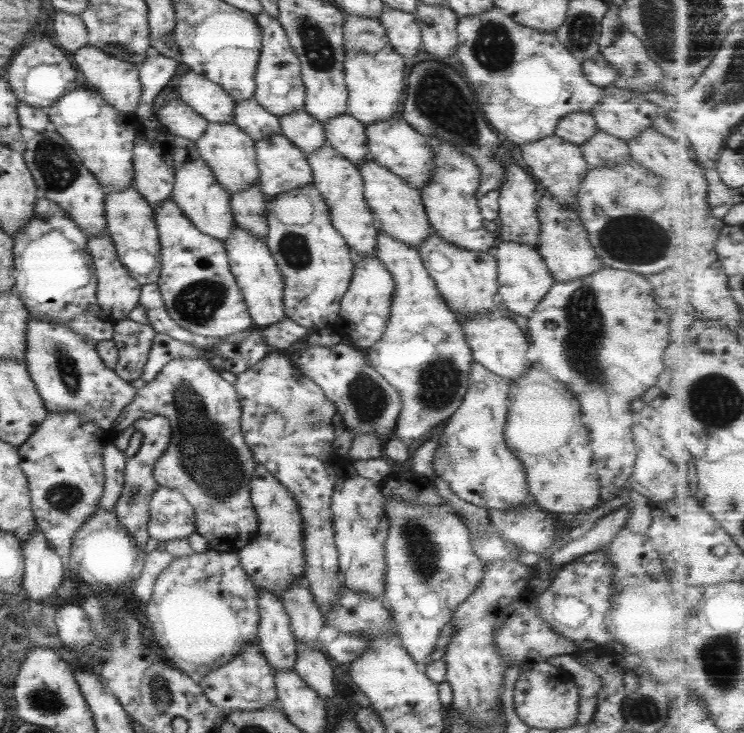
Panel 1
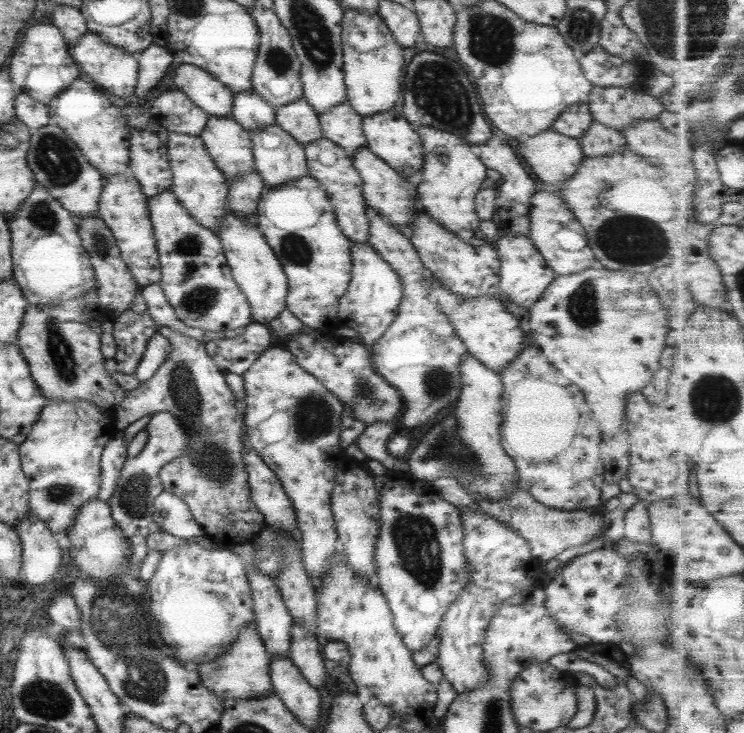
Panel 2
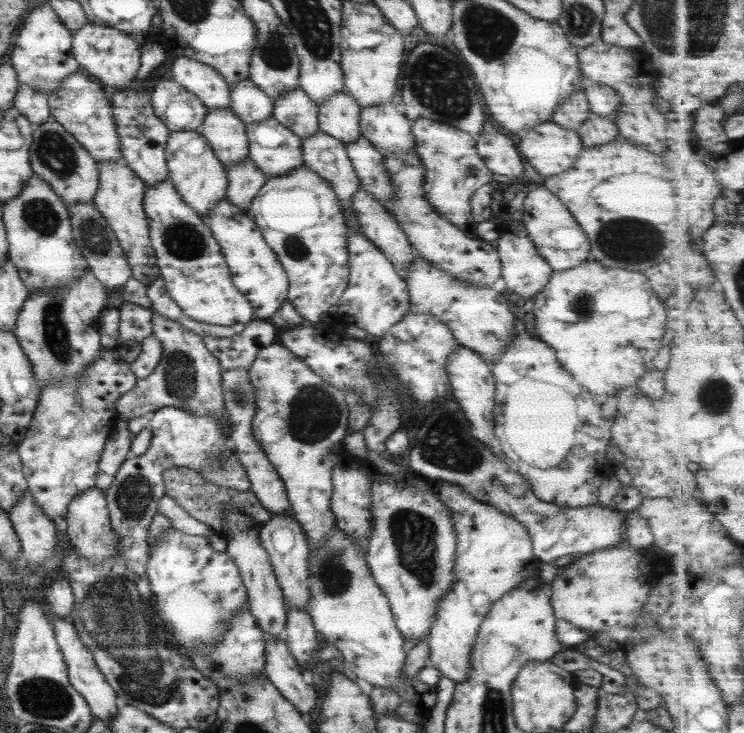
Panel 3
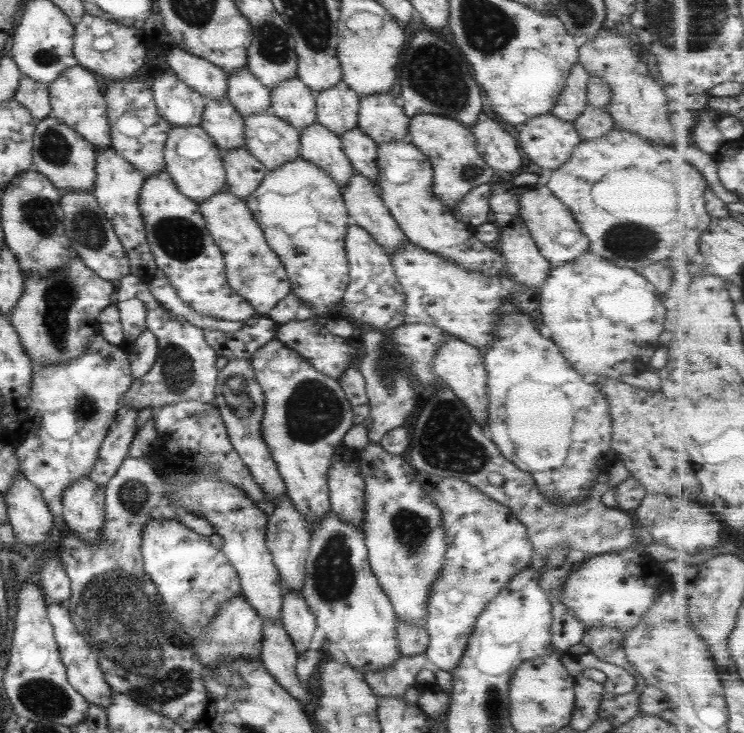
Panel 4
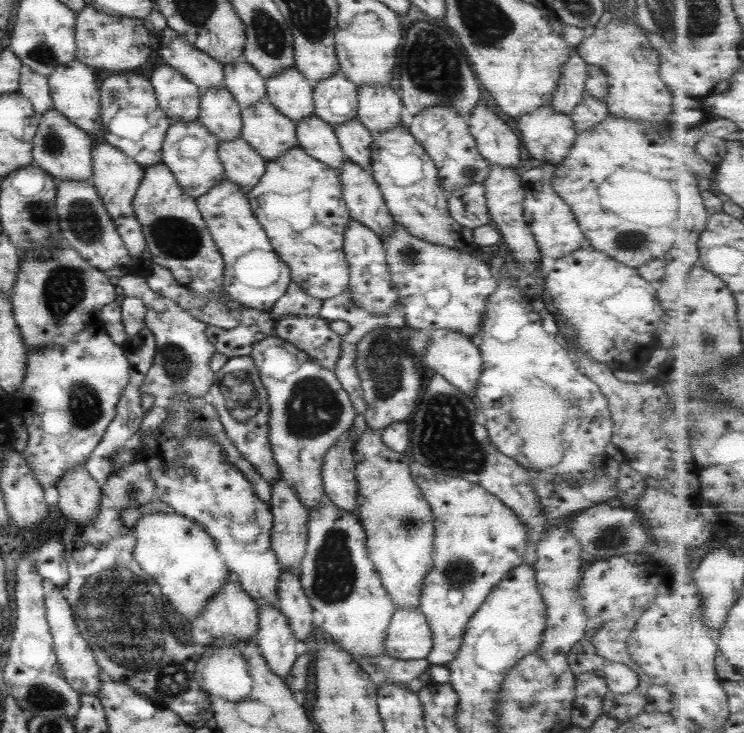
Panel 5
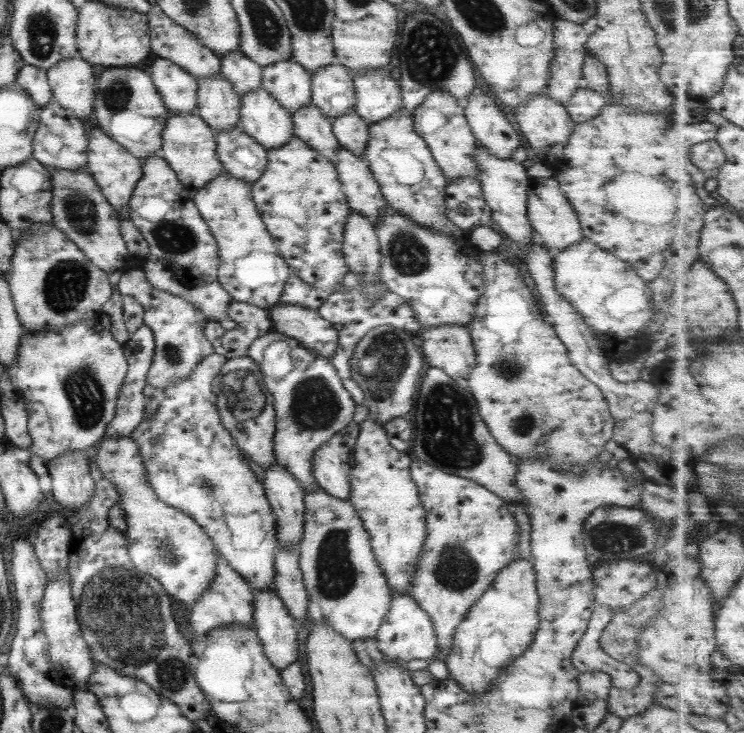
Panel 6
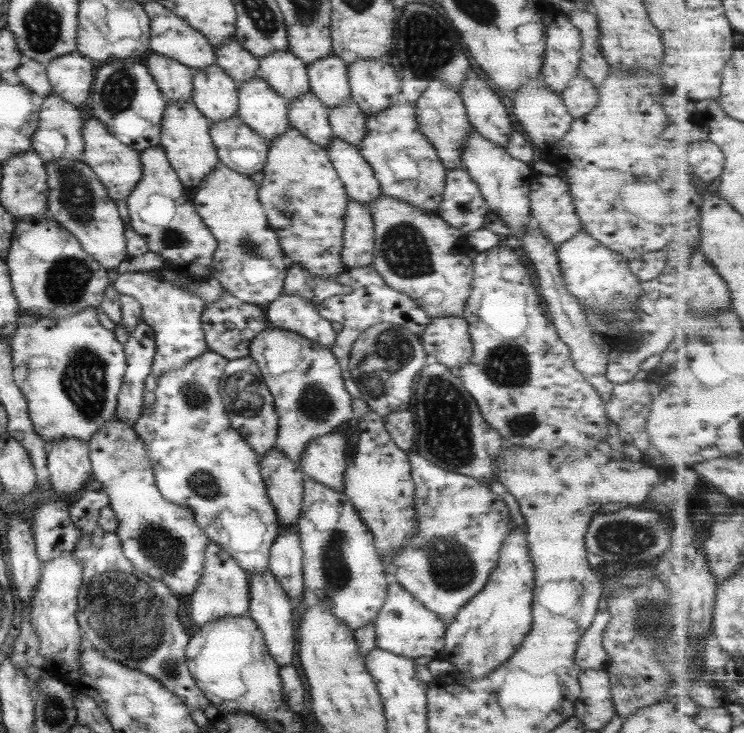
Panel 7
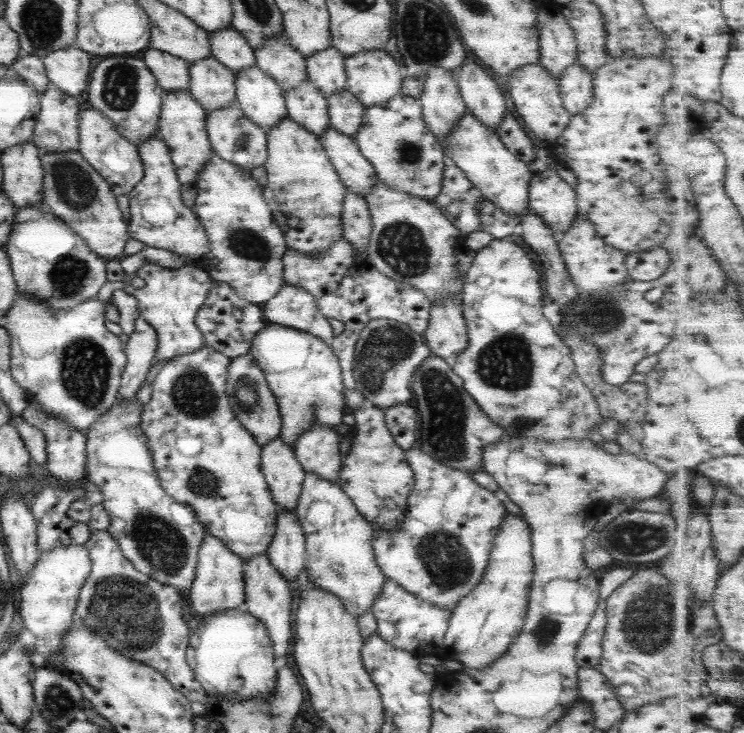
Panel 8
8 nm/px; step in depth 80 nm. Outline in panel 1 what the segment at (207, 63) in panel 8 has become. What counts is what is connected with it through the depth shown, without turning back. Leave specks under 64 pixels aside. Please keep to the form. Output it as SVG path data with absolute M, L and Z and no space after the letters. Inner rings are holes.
M208 123L203 135L194 141L198 155L210 168L214 179L229 195L254 184L258 177L254 142L241 132L235 124Z

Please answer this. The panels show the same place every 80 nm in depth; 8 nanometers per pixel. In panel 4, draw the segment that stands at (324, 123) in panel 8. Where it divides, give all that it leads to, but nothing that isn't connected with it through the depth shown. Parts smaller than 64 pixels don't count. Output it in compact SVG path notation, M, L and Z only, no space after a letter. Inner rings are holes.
M317 122L301 129L298 136L298 156L324 170L343 191L353 170L342 151L340 138Z

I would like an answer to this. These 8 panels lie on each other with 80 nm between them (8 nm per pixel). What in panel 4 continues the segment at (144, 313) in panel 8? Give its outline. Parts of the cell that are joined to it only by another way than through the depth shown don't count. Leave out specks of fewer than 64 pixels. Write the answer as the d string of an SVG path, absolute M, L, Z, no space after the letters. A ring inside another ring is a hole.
M128 274L118 282L115 292L117 302L137 299L143 303L146 329L156 338L157 345L157 354L151 368L124 392L122 405L128 404L137 411L147 406L154 409L185 400L200 400L213 405L213 388L218 371L214 364L217 356L205 342L203 330L193 326L182 316L175 316L170 310L165 310L149 293L146 281Z

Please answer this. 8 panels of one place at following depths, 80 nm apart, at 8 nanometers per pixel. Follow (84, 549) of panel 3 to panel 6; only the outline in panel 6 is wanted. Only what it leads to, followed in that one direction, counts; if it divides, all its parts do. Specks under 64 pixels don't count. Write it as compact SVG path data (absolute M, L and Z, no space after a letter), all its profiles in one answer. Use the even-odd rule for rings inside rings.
M68 450L46 464L51 477L51 495L67 510L82 508L93 495L87 452Z

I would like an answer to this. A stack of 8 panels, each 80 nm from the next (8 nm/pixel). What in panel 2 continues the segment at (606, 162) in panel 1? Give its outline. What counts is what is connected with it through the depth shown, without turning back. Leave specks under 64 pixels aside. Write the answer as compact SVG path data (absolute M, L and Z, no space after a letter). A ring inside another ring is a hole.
M591 122L589 129L578 139L585 157L605 156L624 148L622 134L597 122Z

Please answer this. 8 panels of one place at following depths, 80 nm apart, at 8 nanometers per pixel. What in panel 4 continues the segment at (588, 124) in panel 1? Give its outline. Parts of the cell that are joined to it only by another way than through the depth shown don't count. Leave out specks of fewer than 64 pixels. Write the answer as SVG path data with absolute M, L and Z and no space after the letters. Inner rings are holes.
M579 62L571 65L565 86L559 93L558 99L549 114L565 122L572 123L575 121L586 105L586 84L588 78L587 71L581 67Z

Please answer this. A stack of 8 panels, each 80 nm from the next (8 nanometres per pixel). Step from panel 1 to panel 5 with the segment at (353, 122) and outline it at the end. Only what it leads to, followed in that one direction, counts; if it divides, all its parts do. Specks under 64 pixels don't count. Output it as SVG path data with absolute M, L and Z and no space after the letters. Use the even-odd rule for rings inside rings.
M338 71L315 82L312 87L313 112L329 127L337 127L356 118L357 87Z

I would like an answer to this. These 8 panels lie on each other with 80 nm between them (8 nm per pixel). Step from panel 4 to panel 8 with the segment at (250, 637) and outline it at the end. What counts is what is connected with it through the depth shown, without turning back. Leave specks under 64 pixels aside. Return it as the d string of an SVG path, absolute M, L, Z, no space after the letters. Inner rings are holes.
M205 533L197 551L194 579L189 587L189 602L195 615L201 617L222 609L243 607L244 582L243 569L246 561L233 554L217 538Z

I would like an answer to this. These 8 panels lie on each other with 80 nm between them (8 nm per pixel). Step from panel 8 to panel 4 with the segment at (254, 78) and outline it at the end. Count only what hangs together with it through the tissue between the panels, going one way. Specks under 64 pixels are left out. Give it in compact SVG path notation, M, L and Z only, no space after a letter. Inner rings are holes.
M265 110L243 118L243 138L246 151L267 171L298 157L298 131Z

